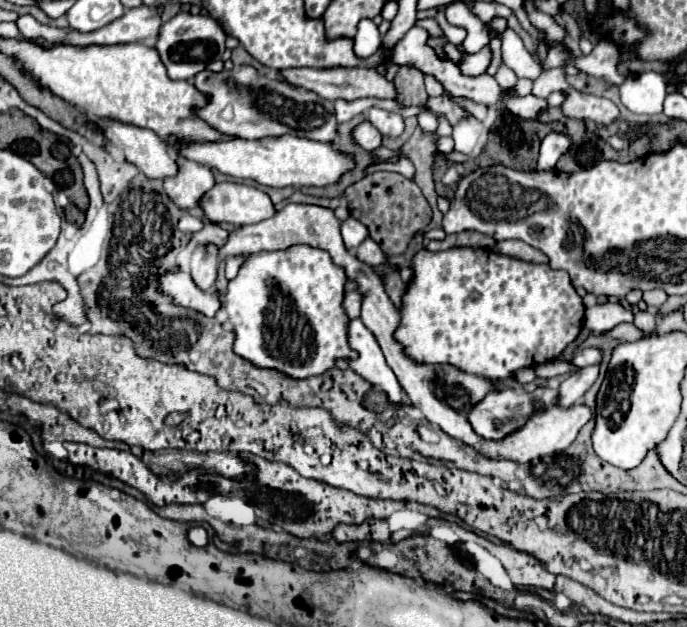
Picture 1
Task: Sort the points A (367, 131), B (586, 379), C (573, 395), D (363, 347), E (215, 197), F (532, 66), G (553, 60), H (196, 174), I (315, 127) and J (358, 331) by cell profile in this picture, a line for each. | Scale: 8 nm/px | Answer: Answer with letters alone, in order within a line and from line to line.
A
B C
D J
E
F
G
H
I

